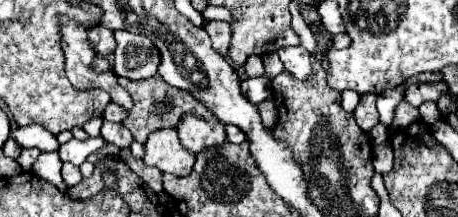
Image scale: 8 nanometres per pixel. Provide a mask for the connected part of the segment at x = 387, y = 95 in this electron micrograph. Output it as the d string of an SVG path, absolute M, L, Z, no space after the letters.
M398 86L394 90L386 90L378 96L378 114L380 114L380 122L386 124L388 134L392 132L392 116L394 116L394 108L396 104L404 98L404 86Z

